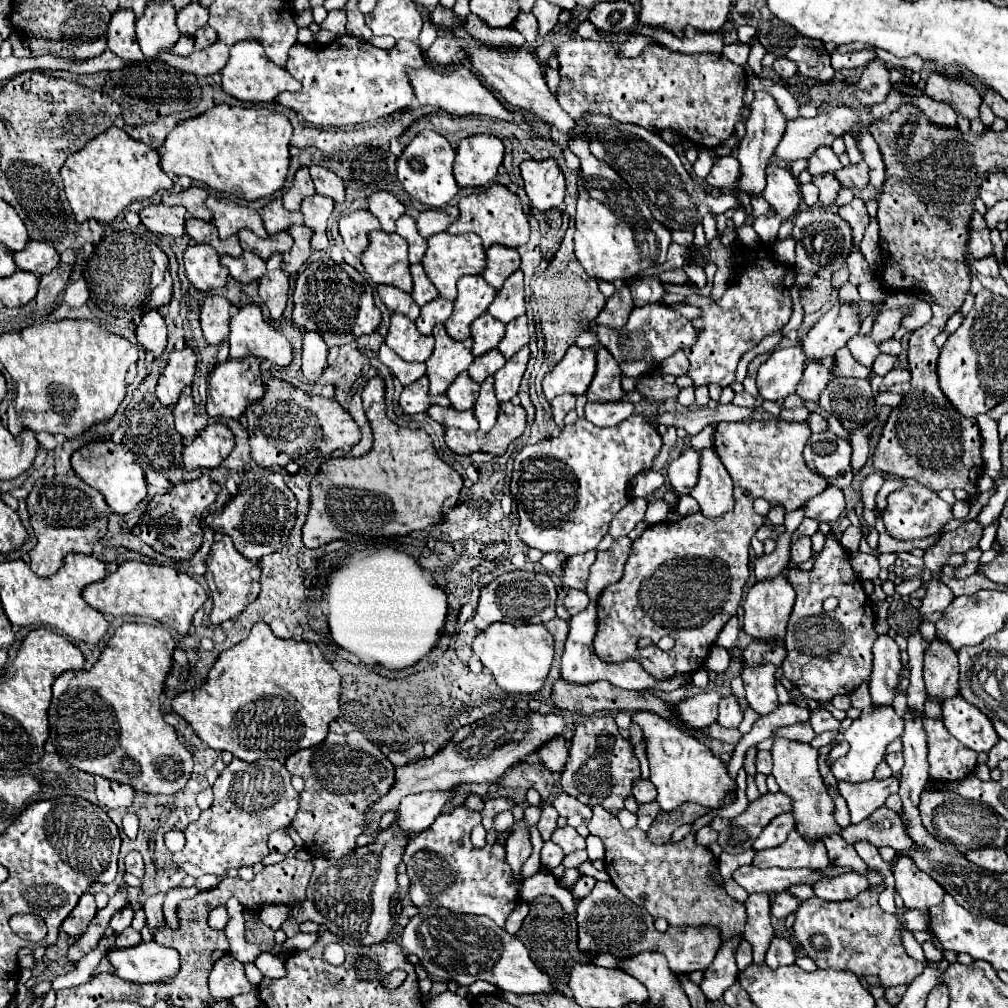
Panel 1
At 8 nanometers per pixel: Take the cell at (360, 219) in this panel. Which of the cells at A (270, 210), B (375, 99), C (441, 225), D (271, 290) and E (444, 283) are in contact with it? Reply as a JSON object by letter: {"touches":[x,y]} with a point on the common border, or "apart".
{"A":"apart","B":"apart","C":"apart","D":"apart","E":"apart"}

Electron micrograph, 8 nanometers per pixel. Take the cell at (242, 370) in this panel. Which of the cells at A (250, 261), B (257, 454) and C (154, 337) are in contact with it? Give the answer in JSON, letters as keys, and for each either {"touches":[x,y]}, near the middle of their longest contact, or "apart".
{"A":"apart","B":{"touches":[257,399]},"C":"apart"}

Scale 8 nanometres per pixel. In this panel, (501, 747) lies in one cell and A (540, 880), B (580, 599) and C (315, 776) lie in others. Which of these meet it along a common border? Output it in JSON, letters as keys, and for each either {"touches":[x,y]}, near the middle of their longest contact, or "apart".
{"A":"apart","B":"apart","C":{"touches":[377,799]}}

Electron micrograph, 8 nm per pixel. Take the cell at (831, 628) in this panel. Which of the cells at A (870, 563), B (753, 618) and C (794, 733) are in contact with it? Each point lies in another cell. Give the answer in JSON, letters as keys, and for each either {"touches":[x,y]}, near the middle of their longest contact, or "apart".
{"A":{"touches":[853,570]},"B":{"touches":[792,606]},"C":"apart"}

